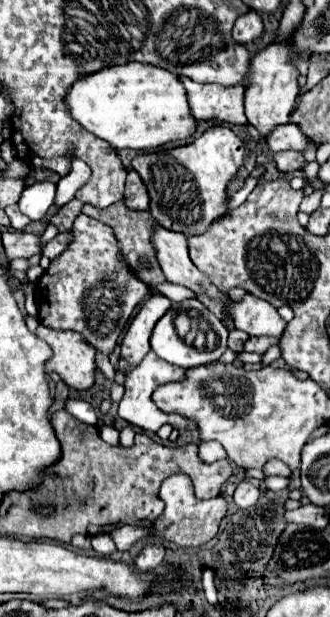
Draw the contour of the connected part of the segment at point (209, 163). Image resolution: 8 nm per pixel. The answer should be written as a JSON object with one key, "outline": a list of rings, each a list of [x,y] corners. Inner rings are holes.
{"outline":[[[207,127],[193,143],[173,147],[169,151],[135,155],[131,167],[137,169],[151,197],[153,219],[185,237],[199,235],[215,217],[227,213],[227,183],[243,165],[243,141],[227,127]]]}

